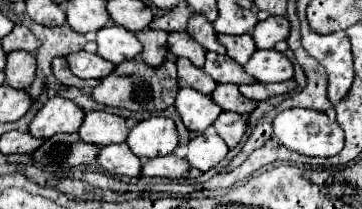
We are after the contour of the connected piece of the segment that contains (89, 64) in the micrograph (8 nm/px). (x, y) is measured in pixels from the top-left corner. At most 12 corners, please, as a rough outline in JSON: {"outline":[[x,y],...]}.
{"outline":[[89,52],[69,54],[69,70],[83,80],[105,78],[111,62]]}

